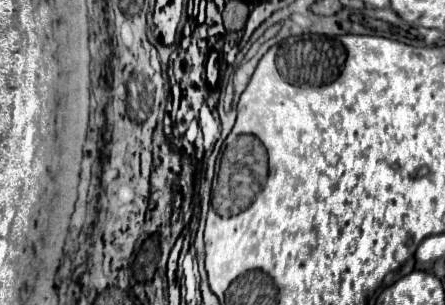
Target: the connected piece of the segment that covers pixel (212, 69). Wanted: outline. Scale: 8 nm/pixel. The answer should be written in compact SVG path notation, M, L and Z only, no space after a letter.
M212 49L206 60L206 82L210 90L214 90L218 86L219 82L219 64L218 64L218 52Z

